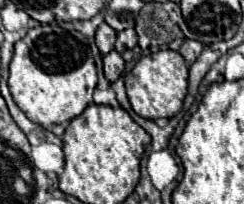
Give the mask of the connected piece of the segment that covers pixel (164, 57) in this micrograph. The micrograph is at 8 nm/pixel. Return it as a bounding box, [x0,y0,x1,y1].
[124,49,188,121]

